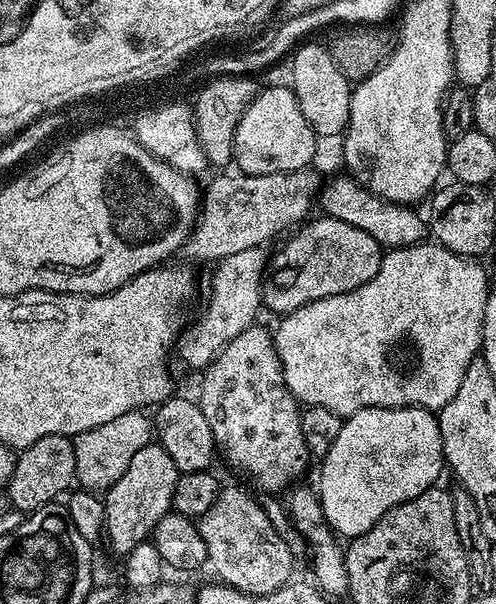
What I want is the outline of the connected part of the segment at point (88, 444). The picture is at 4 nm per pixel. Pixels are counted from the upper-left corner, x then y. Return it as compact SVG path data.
M143 411L122 414L110 422L102 422L102 426L94 426L94 430L86 430L74 438L74 462L76 463L76 480L84 490L107 490L111 488L122 474L126 474L126 466L130 466L134 454L142 450L142 446L153 443L154 424L144 417Z

